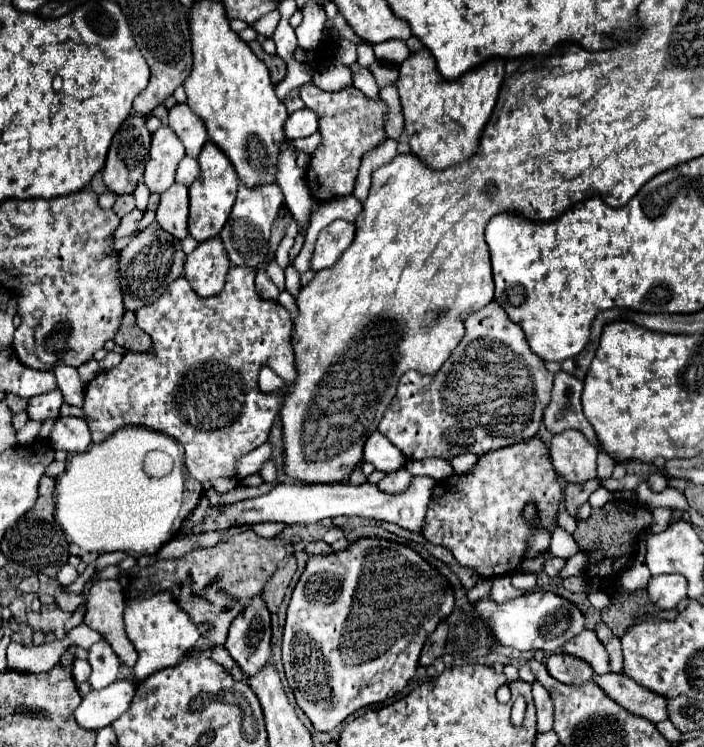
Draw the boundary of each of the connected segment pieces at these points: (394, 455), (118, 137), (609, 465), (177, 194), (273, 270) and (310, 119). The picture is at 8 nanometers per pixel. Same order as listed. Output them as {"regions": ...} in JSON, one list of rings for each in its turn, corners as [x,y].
{"regions":[[[[375,431],[365,443],[365,461],[373,463],[379,471],[397,471],[405,463],[405,455],[379,431]]],[[[131,115],[115,133],[109,155],[107,155],[107,163],[103,169],[103,183],[113,195],[131,195],[137,183],[143,181],[143,169],[145,169],[145,161],[149,153],[149,143],[151,143],[151,133],[145,127],[145,119],[139,115]]],[[[599,455],[597,459],[597,479],[603,481],[603,479],[609,479],[611,473],[613,473],[613,467],[615,467],[615,461],[609,457],[609,455]]],[[[173,183],[173,187],[169,187],[161,195],[157,221],[167,233],[171,233],[177,239],[183,239],[187,237],[187,209],[189,209],[187,187]]],[[[273,261],[273,263],[269,263],[269,267],[267,267],[267,275],[271,277],[271,281],[283,291],[285,289],[285,273],[283,273],[283,269]]],[[[301,109],[295,111],[285,125],[285,133],[287,139],[301,139],[301,137],[309,137],[317,131],[319,123],[317,123],[317,115],[311,109]]]]}

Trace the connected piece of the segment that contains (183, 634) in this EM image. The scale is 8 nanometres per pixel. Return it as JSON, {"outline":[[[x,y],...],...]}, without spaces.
{"outline":[[[157,593],[155,597],[149,597],[143,601],[127,601],[125,629],[127,629],[127,637],[131,639],[131,643],[139,653],[139,659],[133,667],[133,675],[137,681],[143,681],[151,673],[179,663],[199,639],[199,631],[195,629],[195,625],[191,625],[191,619],[187,617],[187,613],[175,607],[169,593]]]}

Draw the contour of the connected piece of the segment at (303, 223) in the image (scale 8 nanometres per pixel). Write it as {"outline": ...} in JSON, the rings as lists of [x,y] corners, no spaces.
{"outline":[[[289,143],[283,145],[283,153],[279,159],[279,171],[277,171],[277,183],[285,193],[285,205],[291,211],[291,215],[297,219],[299,227],[309,227],[309,215],[311,215],[311,191],[307,187],[305,171],[297,167],[295,155],[289,149]]]}

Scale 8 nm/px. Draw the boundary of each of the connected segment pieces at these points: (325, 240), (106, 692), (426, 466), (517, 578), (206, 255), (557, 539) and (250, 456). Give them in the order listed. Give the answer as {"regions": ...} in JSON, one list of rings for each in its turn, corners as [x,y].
{"regions":[[[[333,221],[327,225],[317,241],[315,241],[315,251],[311,259],[311,271],[321,271],[325,267],[331,267],[341,253],[351,245],[355,233],[355,225],[349,221]]],[[[115,681],[101,691],[91,691],[75,709],[75,721],[89,731],[99,731],[121,717],[135,697],[133,681]]],[[[423,459],[423,461],[409,461],[407,471],[413,475],[429,475],[435,481],[447,479],[453,475],[453,469],[443,459]]],[[[519,573],[519,575],[513,575],[511,579],[511,585],[517,587],[517,589],[525,589],[525,591],[531,591],[537,583],[537,577],[531,575],[531,573]]],[[[215,237],[215,241],[203,241],[203,245],[197,245],[197,249],[187,255],[185,279],[197,295],[211,297],[223,289],[229,269],[231,261],[227,261],[223,243]]],[[[555,529],[553,535],[551,535],[549,551],[551,551],[555,557],[569,559],[569,557],[573,557],[575,553],[579,553],[579,545],[575,545],[575,539],[573,539],[571,535],[567,535],[563,529]]],[[[263,443],[257,451],[251,451],[245,457],[241,457],[239,463],[237,463],[237,467],[235,467],[235,471],[237,471],[235,479],[243,479],[247,475],[257,473],[261,469],[261,465],[269,459],[269,455],[271,455],[271,445]]]]}

